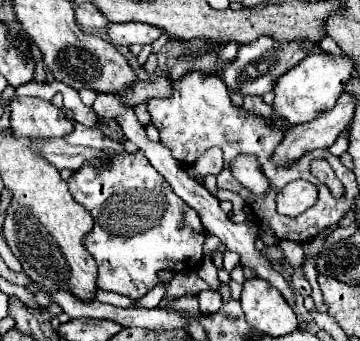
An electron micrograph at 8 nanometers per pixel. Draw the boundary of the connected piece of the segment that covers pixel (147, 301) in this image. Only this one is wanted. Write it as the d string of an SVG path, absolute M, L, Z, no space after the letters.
M164 281L164 283L158 283L148 295L144 295L140 301L136 301L136 307L158 307L158 303L166 297L166 293L168 293L168 285L170 285L170 281Z

